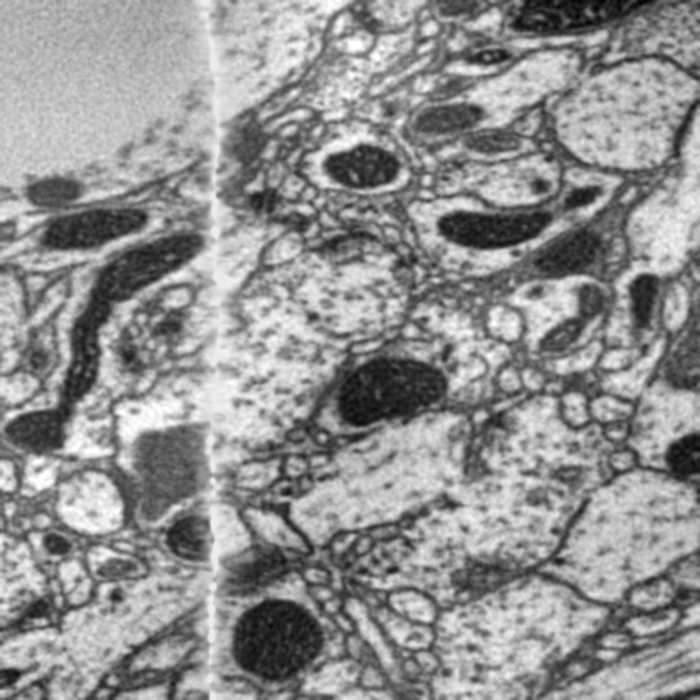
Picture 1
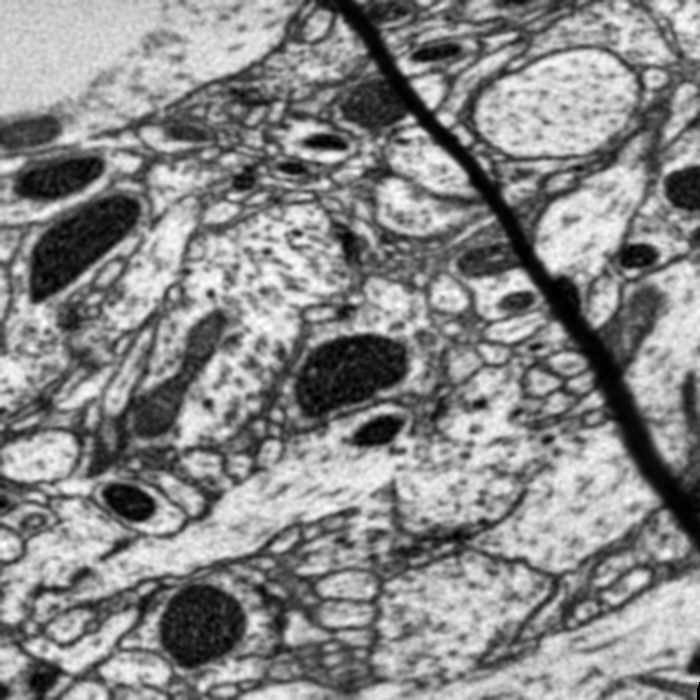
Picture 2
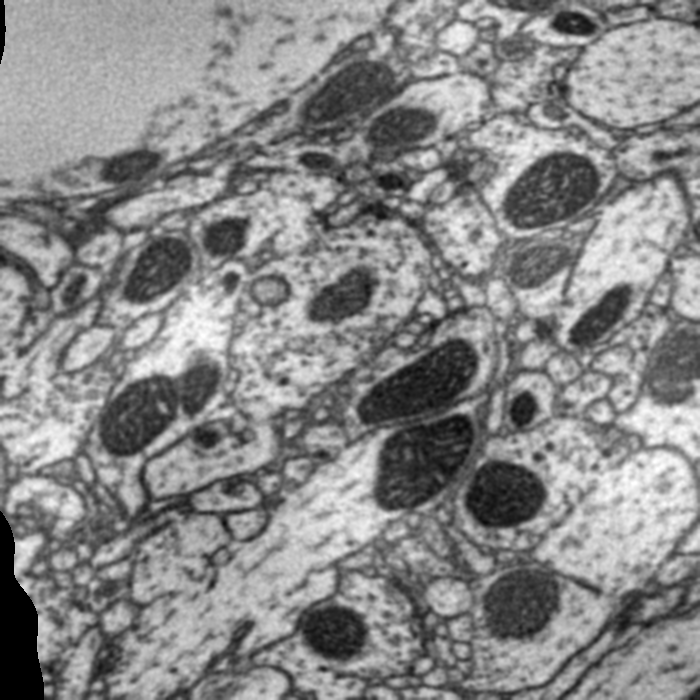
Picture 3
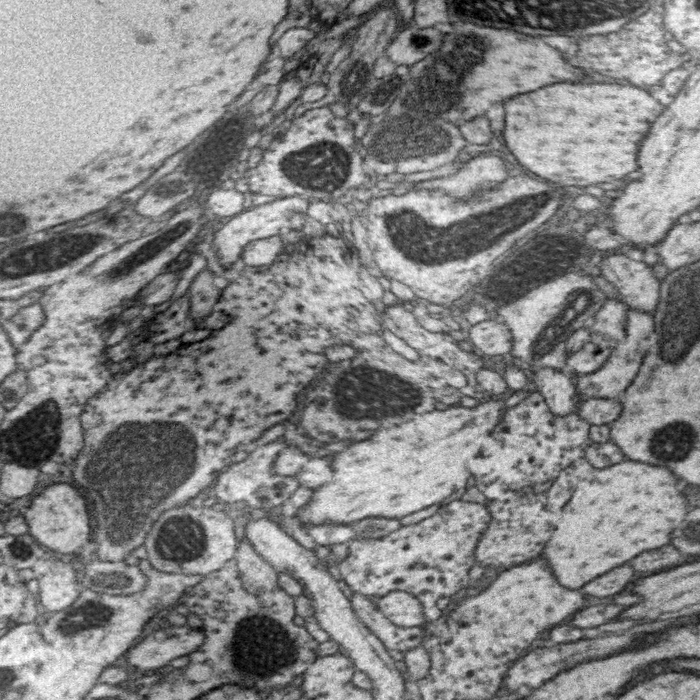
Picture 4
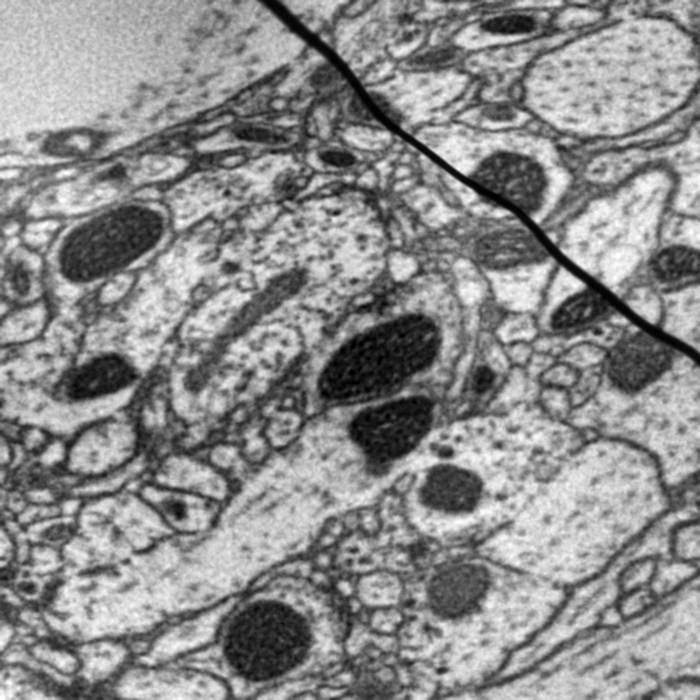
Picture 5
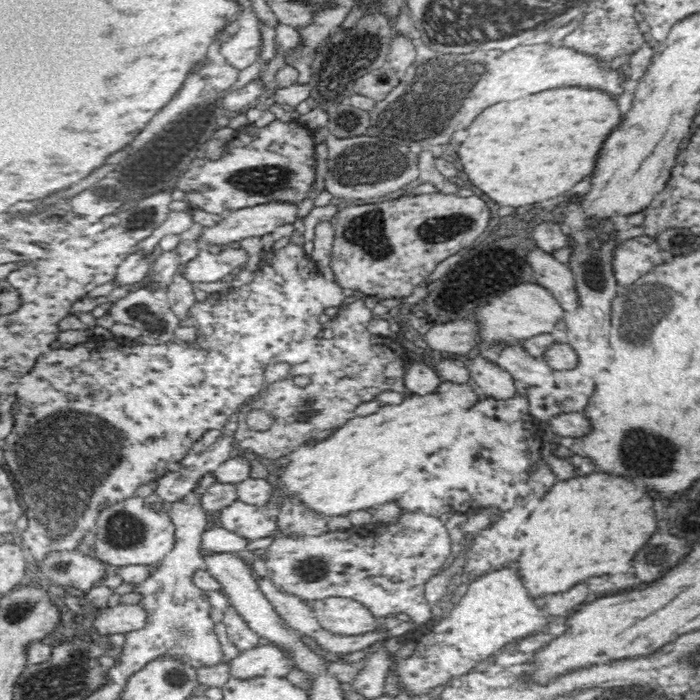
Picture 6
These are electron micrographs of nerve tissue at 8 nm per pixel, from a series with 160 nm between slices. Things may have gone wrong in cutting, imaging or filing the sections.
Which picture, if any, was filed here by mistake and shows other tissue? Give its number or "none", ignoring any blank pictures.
none

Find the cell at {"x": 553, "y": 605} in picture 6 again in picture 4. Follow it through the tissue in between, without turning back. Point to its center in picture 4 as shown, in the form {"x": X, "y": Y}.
{"x": 612, "y": 583}

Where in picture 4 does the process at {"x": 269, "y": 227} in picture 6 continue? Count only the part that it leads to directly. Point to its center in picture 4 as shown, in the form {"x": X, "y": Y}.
{"x": 253, "y": 224}

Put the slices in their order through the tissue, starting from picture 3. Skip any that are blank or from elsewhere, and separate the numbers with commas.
3, 5, 2, 1, 4, 6

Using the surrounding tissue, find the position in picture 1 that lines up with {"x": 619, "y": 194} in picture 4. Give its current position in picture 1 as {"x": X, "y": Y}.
{"x": 651, "y": 187}

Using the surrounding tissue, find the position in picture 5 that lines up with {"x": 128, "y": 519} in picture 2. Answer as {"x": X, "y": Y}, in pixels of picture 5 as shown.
{"x": 168, "y": 520}

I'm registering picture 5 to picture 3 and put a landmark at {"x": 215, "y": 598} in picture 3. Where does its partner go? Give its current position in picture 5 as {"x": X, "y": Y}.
{"x": 150, "y": 583}

